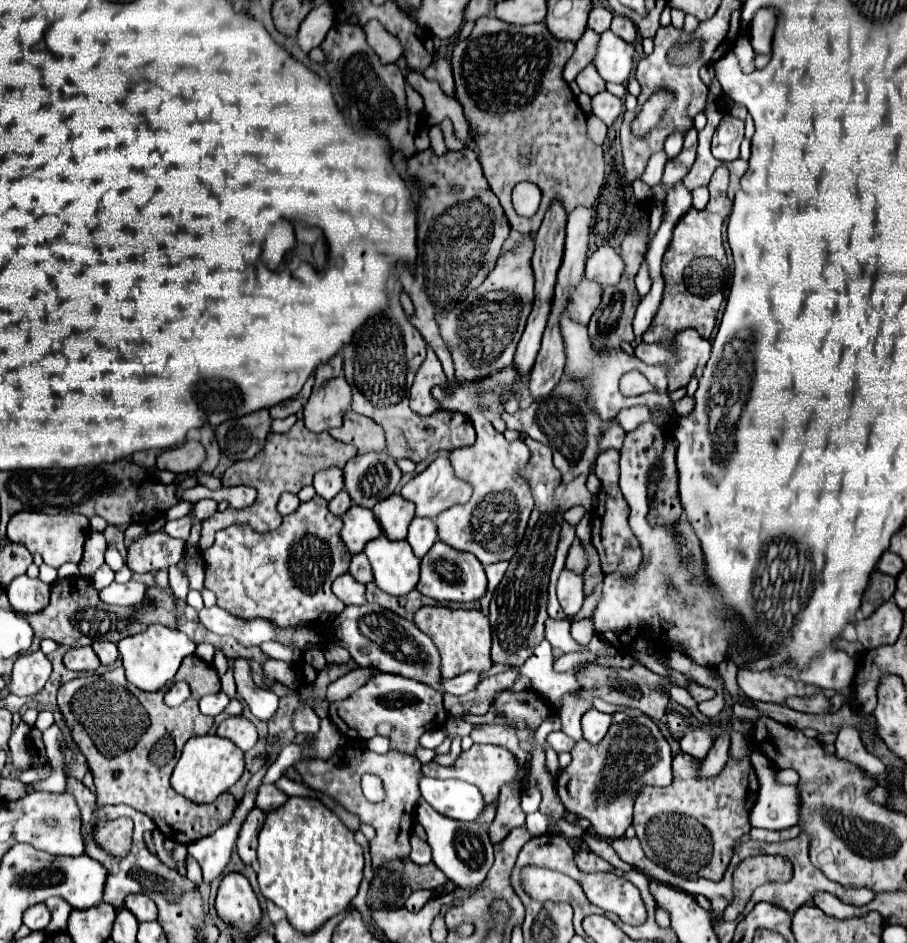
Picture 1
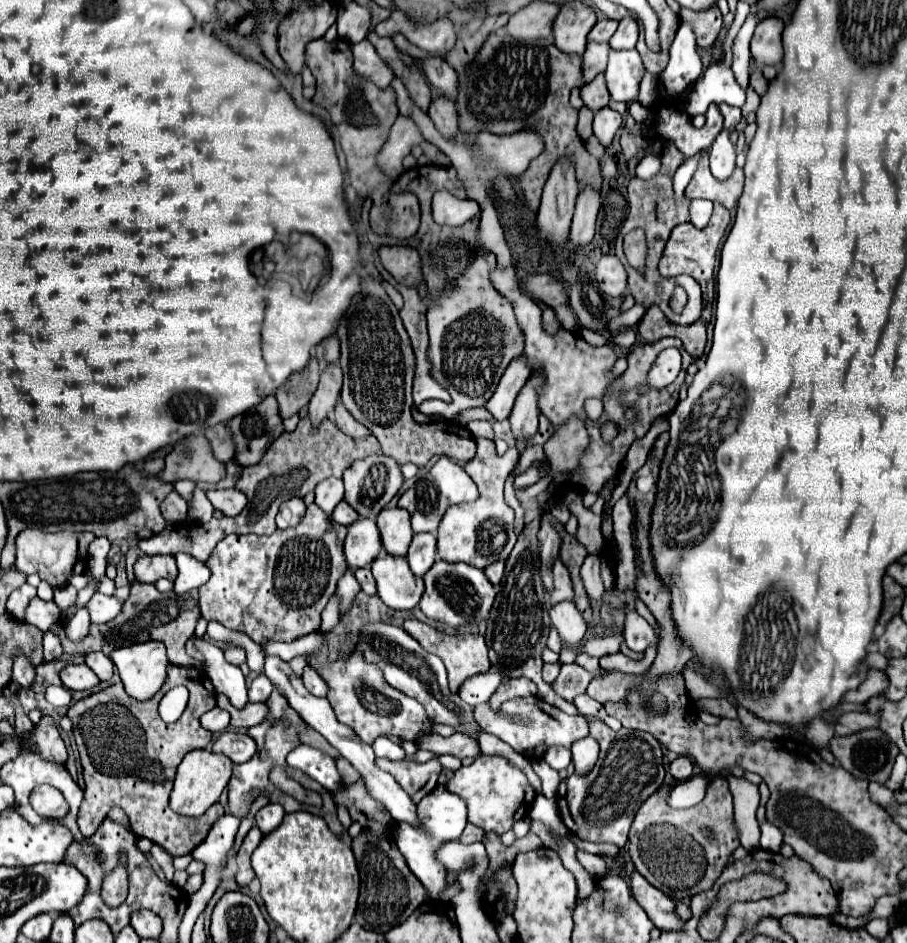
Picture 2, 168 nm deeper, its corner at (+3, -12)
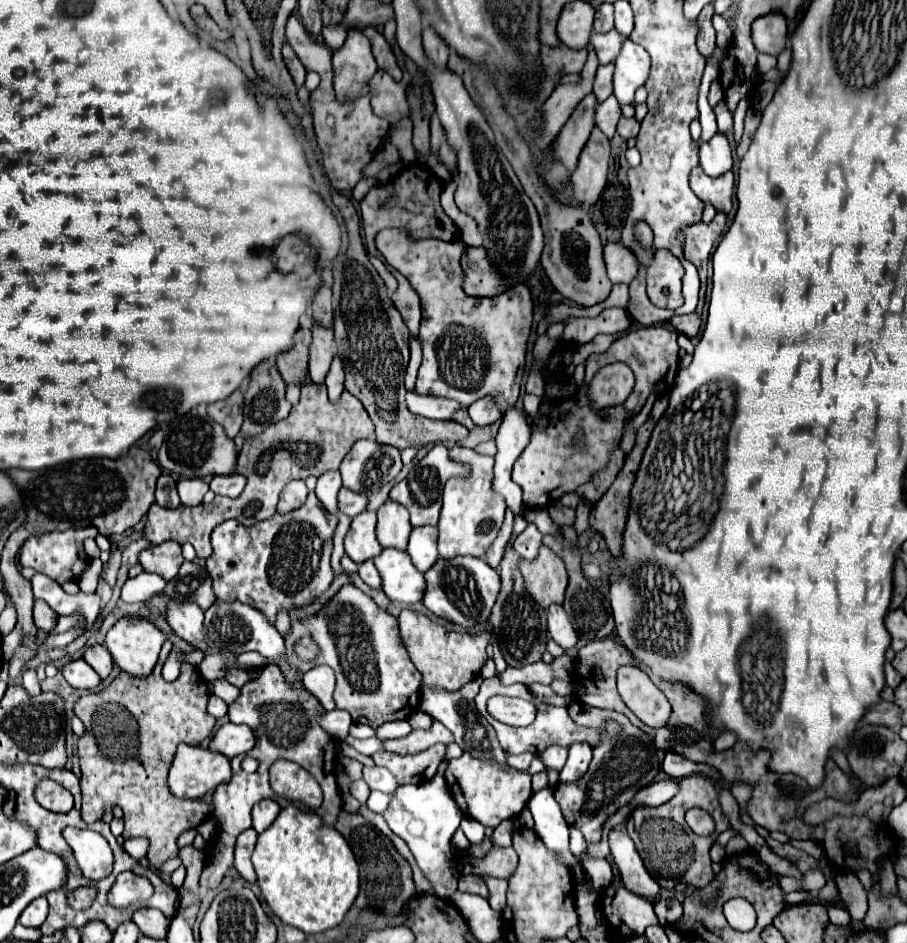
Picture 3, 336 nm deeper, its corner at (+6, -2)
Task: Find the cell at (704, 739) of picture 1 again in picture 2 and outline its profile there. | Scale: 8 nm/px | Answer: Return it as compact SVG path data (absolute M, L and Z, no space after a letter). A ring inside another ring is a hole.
M677 757L673 763L671 763L671 775L679 781L683 779L689 779L693 775L693 761L689 757Z

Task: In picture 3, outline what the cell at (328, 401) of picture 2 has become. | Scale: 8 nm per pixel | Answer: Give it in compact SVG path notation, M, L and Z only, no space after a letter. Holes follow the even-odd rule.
M320 323L312 325L312 343L310 343L310 381L324 383L324 377L332 363L332 337L334 333Z

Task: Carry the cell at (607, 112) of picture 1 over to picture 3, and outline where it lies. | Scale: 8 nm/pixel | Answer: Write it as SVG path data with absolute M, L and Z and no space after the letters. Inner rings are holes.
M610 95L606 101L598 103L596 107L596 125L602 129L602 133L612 139L614 133L616 133L616 125L618 125L618 119L622 117L622 111L620 111L620 103L616 101L614 95Z

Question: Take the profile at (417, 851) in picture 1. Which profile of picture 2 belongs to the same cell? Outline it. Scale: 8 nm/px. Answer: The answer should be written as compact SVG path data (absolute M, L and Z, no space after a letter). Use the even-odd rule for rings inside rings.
M437 785L429 795L425 795L419 805L417 805L417 813L421 819L422 829L416 829L411 825L403 822L397 822L396 827L393 829L394 841L399 847L399 851L403 853L409 869L413 871L413 875L425 885L427 893L433 899L439 899L441 891L447 887L445 883L445 869L433 861L435 859L435 851L443 841L451 841L461 837L465 825L467 825L467 803L453 795L451 791L447 791L443 785Z

